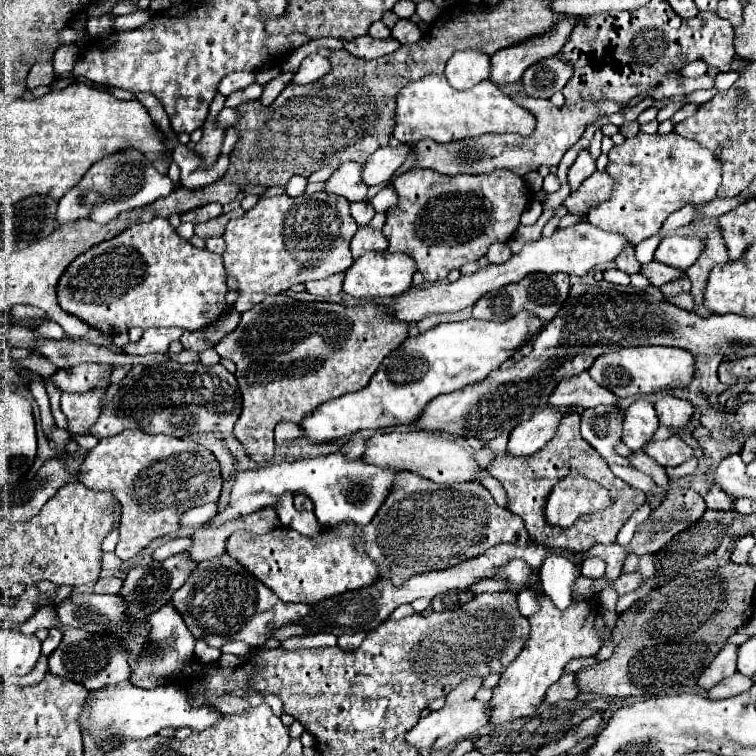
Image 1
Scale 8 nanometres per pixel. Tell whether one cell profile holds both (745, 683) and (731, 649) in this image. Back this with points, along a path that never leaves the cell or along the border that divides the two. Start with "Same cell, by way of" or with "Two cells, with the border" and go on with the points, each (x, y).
Two cells, with the border (707, 691), (710, 688), (712, 688), (712, 686), (716, 686), (716, 684), (722, 682), (722, 680), (725, 680), (726, 678), (733, 676), (737, 671)

